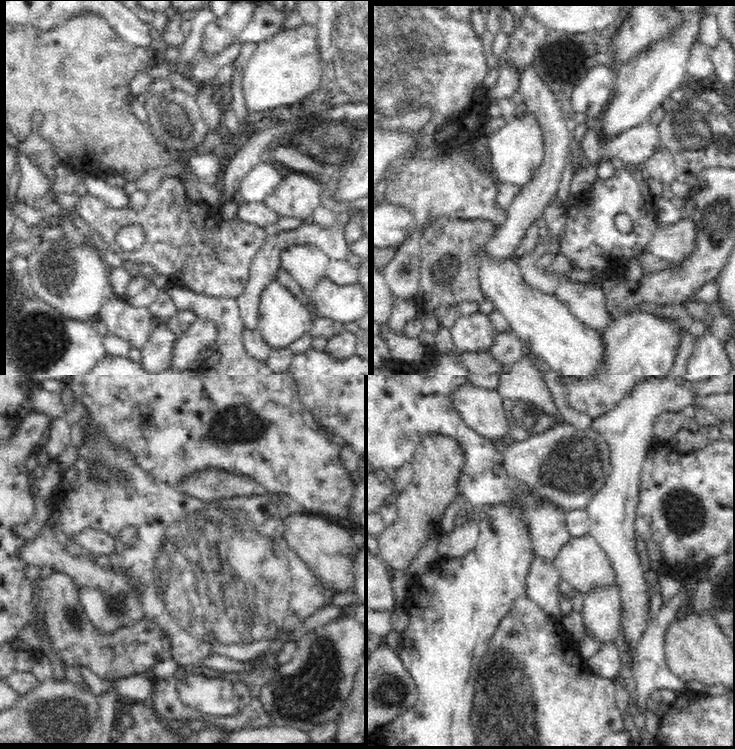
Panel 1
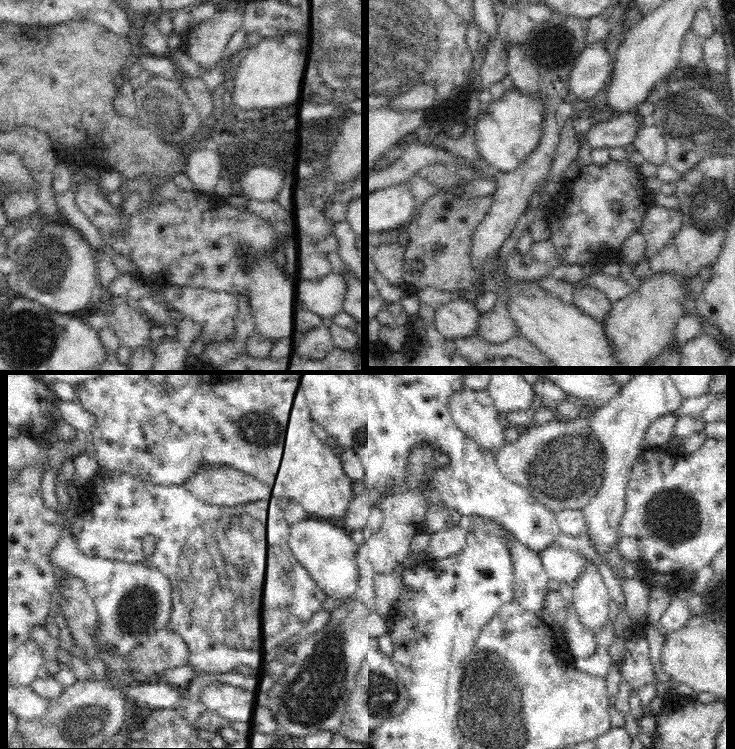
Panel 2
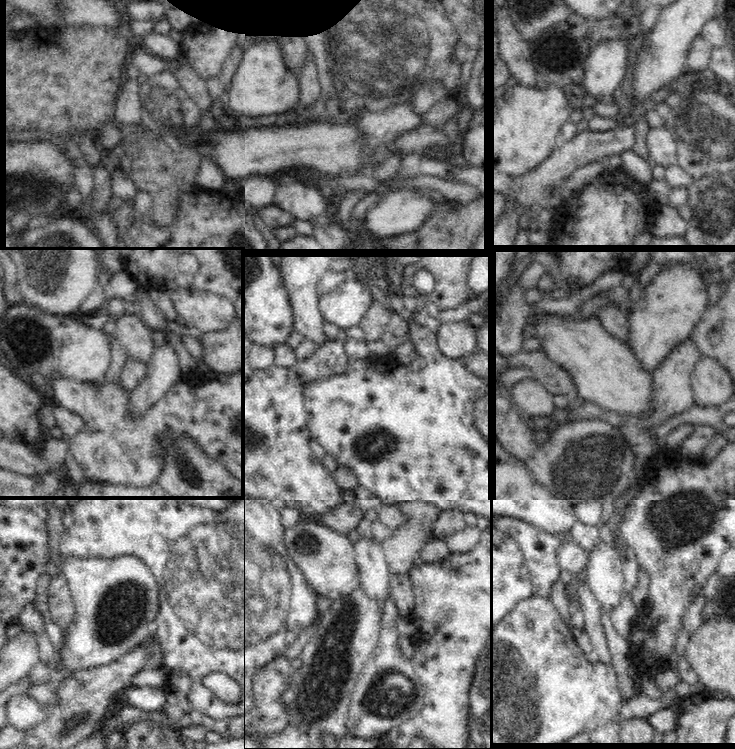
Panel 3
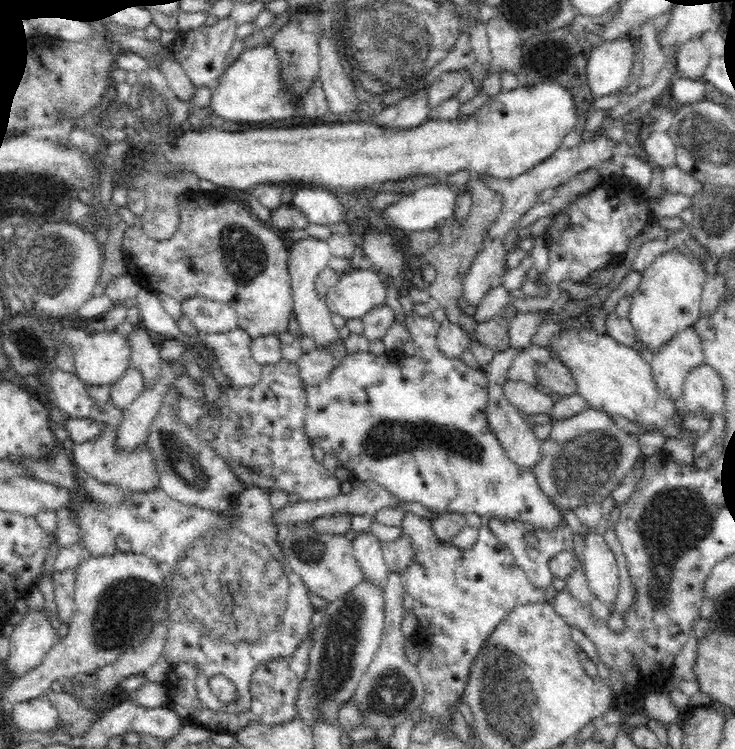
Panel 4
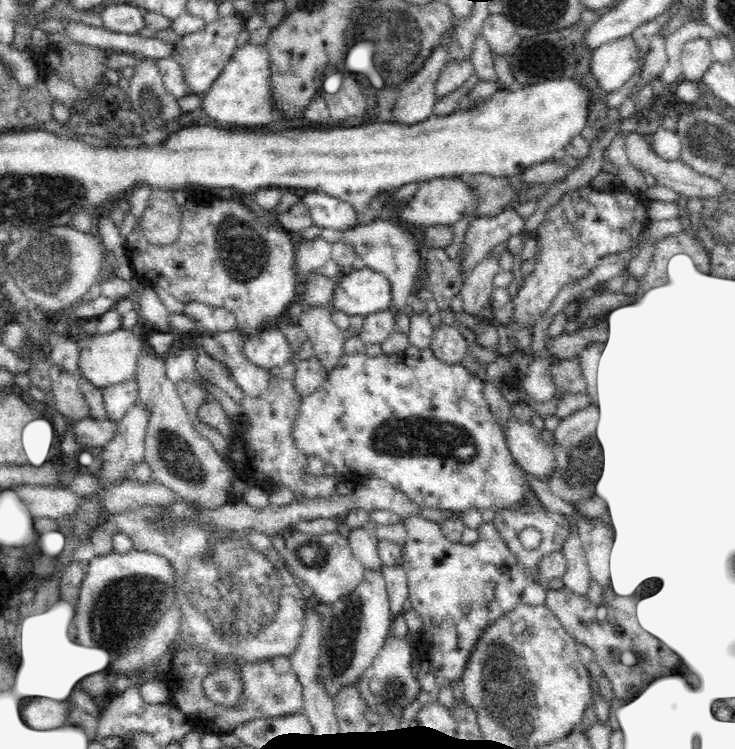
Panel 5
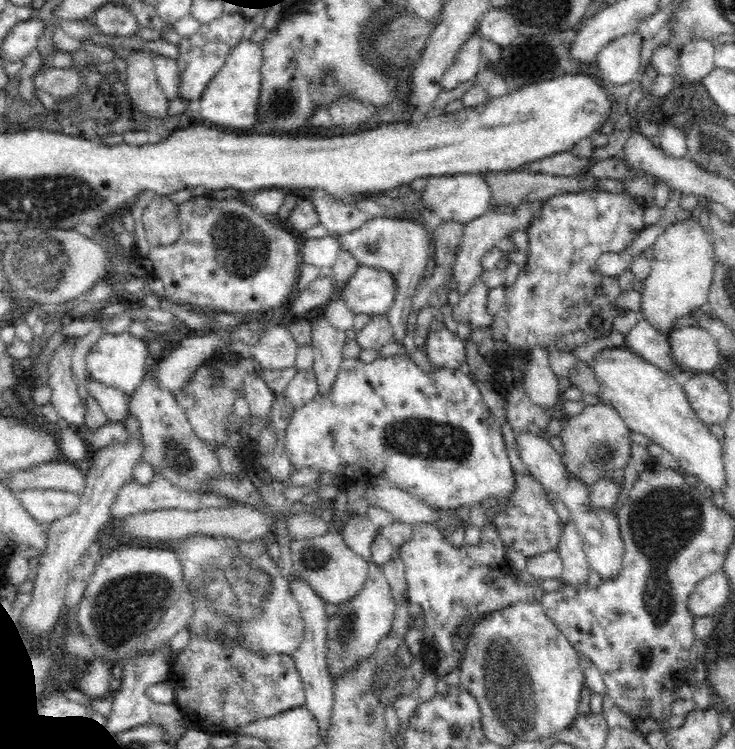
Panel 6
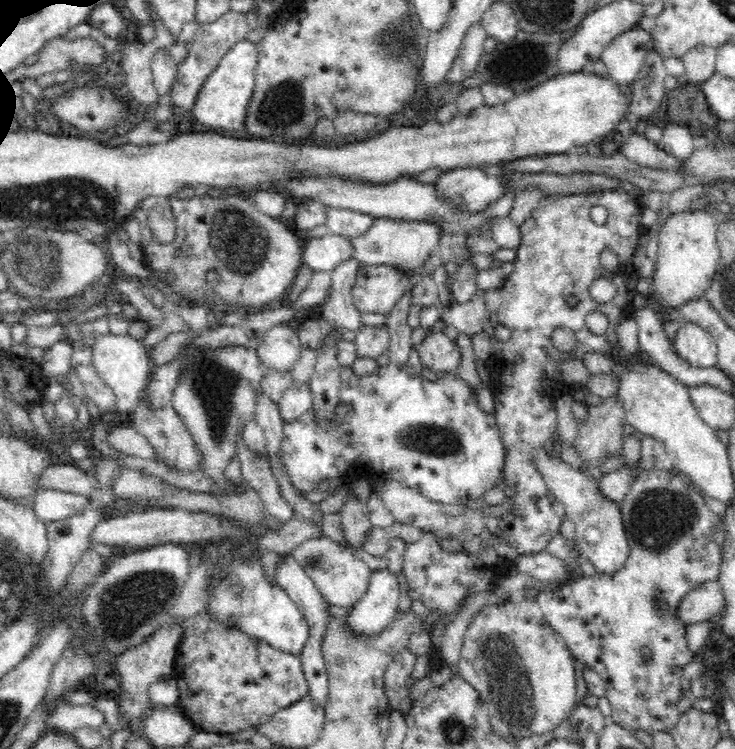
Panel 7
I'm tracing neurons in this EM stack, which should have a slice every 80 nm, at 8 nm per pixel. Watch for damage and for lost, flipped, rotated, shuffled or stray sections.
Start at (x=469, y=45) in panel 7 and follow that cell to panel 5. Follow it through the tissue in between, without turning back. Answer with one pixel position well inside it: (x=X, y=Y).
(x=457, y=72)

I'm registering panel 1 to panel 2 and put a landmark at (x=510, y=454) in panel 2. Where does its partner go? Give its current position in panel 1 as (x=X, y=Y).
(x=523, y=451)

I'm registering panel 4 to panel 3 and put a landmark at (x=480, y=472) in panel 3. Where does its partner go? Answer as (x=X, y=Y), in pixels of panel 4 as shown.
(x=482, y=466)

